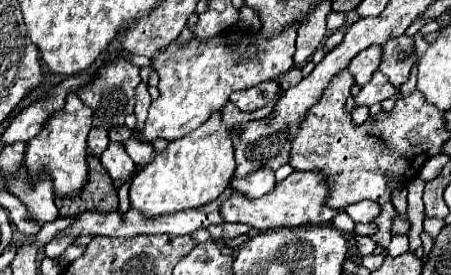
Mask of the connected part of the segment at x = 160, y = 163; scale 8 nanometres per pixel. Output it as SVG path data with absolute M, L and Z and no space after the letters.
M214 111L202 127L190 131L182 139L170 141L164 151L154 153L152 161L132 179L130 207L148 215L164 215L206 205L218 199L230 185L234 169L236 163L230 129L222 123L222 111Z

